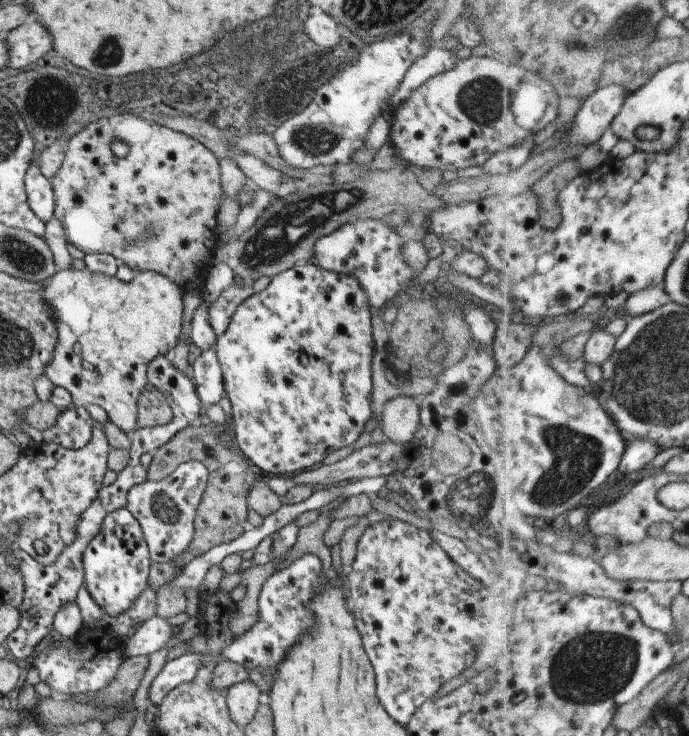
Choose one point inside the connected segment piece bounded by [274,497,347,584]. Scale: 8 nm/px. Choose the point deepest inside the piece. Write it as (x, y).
(310, 540)

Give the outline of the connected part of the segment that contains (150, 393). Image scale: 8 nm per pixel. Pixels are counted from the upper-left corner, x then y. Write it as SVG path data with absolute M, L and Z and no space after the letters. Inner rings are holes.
M148 384L138 396L137 420L142 426L161 426L172 420L171 410L166 397L157 387Z

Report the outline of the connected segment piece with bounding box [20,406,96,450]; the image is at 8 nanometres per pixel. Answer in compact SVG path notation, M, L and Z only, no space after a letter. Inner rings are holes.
M78 406L72 410L62 410L56 424L47 430L36 430L26 423L20 423L20 428L36 443L56 444L77 450L90 442L95 424L88 410Z

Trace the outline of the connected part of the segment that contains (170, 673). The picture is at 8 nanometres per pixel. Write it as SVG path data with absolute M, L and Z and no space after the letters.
M196 652L187 653L176 660L170 660L166 663L163 670L152 682L152 687L148 692L149 704L158 707L164 696L169 694L176 686L182 683L192 682L202 666L204 654Z

